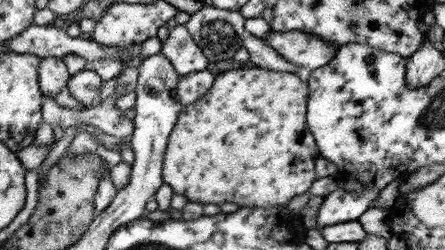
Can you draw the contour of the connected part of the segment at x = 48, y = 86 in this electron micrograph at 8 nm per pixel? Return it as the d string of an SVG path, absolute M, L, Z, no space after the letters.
M47 56L41 58L38 70L38 82L43 96L55 96L67 85L71 77L62 57Z

